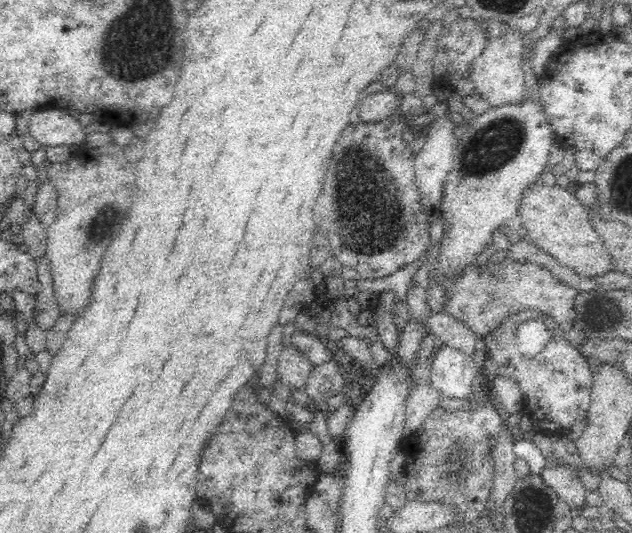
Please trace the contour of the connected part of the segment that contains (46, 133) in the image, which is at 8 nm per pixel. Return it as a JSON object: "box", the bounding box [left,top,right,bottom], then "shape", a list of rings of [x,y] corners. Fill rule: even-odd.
{"box":[29,109,86,146],"shape":[[[40,109],[31,115],[29,134],[46,146],[80,146],[86,138],[79,119],[61,109]]]}

